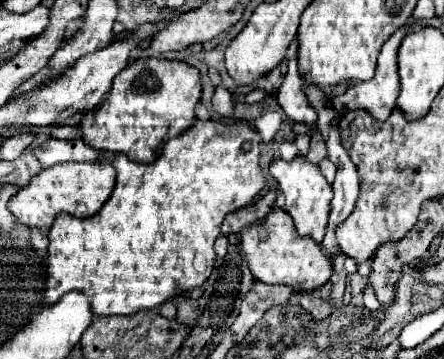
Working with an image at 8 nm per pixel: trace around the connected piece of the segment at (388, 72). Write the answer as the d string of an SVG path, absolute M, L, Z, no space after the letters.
M401 27L395 35L389 37L389 41L383 45L381 49L381 55L379 55L379 63L377 63L377 75L371 79L371 81L365 81L365 83L355 83L353 87L349 87L343 95L337 95L333 97L333 107L341 107L343 111L349 111L349 109L363 109L367 113L371 113L371 117L379 123L383 123L393 107L395 107L395 99L397 99L397 51L399 51L399 45L401 45L401 39L405 37L405 31L409 27Z

